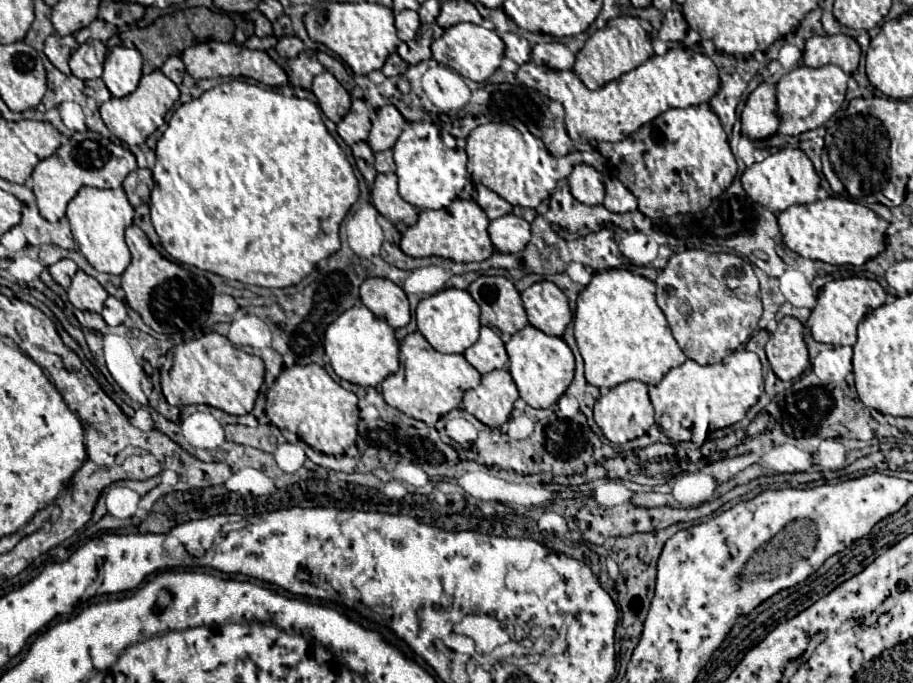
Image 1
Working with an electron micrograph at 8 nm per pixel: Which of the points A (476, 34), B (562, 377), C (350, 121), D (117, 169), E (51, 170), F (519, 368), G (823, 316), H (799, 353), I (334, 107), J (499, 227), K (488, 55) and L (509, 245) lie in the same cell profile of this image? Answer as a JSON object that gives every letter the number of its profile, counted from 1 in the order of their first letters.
{"A":1,"B":2,"C":3,"D":4,"E":4,"F":2,"G":5,"H":6,"I":7,"J":8,"K":1,"L":8}

